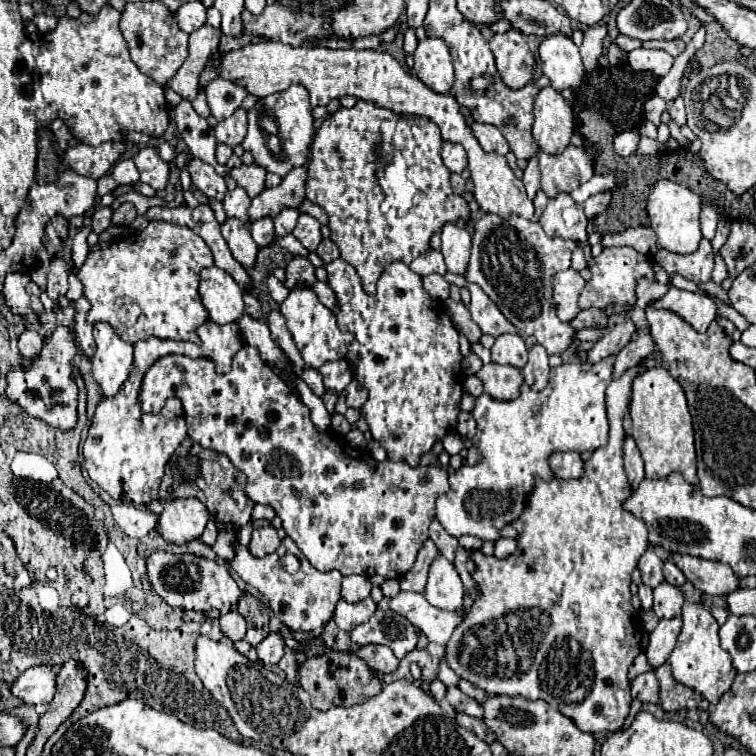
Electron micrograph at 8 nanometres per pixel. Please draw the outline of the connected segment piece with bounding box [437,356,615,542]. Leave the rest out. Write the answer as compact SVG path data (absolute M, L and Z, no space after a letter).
M607 356L607 358L601 360L599 364L591 364L591 362L561 364L561 366L557 366L557 368L551 368L549 384L547 384L545 390L535 392L535 390L531 390L527 384L523 384L523 386L521 386L519 398L507 400L507 402L495 400L495 398L491 398L489 394L481 394L481 396L477 398L475 408L473 408L473 418L475 418L475 422L477 422L477 432L475 432L475 436L473 436L471 442L479 448L483 460L481 460L479 464L475 464L475 466L461 466L457 472L449 474L449 492L447 492L447 494L441 494L441 496L437 498L437 520L441 522L441 526L443 526L451 536L455 536L455 538L469 534L469 536L477 536L477 538L481 538L481 540L497 542L499 536L501 536L501 534L499 534L501 528L503 528L505 524L513 524L513 522L523 514L523 510L527 508L529 496L531 496L531 492L533 492L533 488L535 488L535 476L539 476L539 478L545 480L545 482L549 482L549 480L555 478L555 476L553 476L553 470L551 470L551 466L549 466L549 456L551 456L551 454L555 454L555 452L569 452L569 450L587 452L587 450L597 450L599 446L605 446L605 442L607 442L607 432L609 432L609 420L607 420L607 412L605 412L605 390L607 390L607 386L611 384L613 364L615 364L615 356Z

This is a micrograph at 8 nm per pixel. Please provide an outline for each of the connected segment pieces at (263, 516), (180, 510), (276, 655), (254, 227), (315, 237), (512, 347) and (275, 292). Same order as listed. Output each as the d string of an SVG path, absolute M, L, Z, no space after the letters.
M255 504L255 508L253 508L253 520L273 520L273 518L275 518L275 510L271 506Z
M197 498L167 500L165 510L159 516L157 530L167 542L187 544L203 534L207 522L209 512Z
M271 632L259 646L257 646L257 654L259 654L259 660L267 666L271 664L277 664L281 658L283 658L283 640L277 632Z
M271 218L255 220L255 222L249 224L249 232L251 232L251 236L253 236L253 240L255 240L257 246L267 246L273 240L273 236L275 236L275 232L273 232L273 220Z
M301 214L297 220L297 226L293 230L293 236L309 250L315 252L319 242L321 242L321 224L317 222L317 218L309 216L309 214Z
M501 334L493 348L491 358L497 364L509 364L515 368L523 368L527 364L527 346L519 334Z
M273 274L267 278L267 286L269 286L271 298L273 298L277 304L281 304L281 302L287 298L287 294L289 294L289 290L283 286L283 282L279 282Z

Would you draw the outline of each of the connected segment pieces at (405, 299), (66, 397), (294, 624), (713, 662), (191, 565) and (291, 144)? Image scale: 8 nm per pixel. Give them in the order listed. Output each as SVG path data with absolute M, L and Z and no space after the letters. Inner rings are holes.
M337 258L337 260L329 262L329 264L325 264L325 270L327 270L327 284L331 286L331 290L333 290L335 296L337 296L337 310L335 310L337 326L339 326L343 332L351 332L351 334L355 336L355 340L349 344L349 350L347 350L349 368L351 368L355 380L361 382L361 386L365 386L365 388L369 390L369 398L367 398L367 402L365 402L363 408L361 408L361 410L363 410L363 418L367 420L373 438L387 450L387 458L389 458L389 460L407 462L409 466L417 468L421 456L427 454L427 452L433 448L435 442L443 440L445 434L457 426L457 416L459 416L459 412L461 412L459 402L461 402L461 398L463 398L463 376L461 376L461 388L459 388L459 372L461 372L461 360L463 360L463 356L461 356L461 352L459 352L459 332L455 330L453 322L451 322L451 320L447 318L447 314L443 312L441 304L439 304L437 300L433 300L433 298L425 292L423 284L421 284L421 276L419 276L417 272L413 272L405 262L391 262L391 264L383 270L383 274L379 276L379 282L377 282L377 296L369 296L369 294L363 290L357 270L355 270L351 264L347 264L343 258Z
M59 324L51 336L45 338L41 352L29 360L23 368L9 370L7 374L7 398L21 406L29 416L47 422L55 430L73 430L77 426L77 384L73 380L73 358L77 354L73 328Z
M213 518L213 520L217 522L219 528L233 534L233 552L235 552L235 556L233 556L233 560L229 560L229 566L239 574L241 580L255 586L269 600L271 610L275 612L275 616L287 628L309 632L313 628L321 628L323 624L327 624L333 618L335 604L341 598L341 594L339 594L341 592L341 574L337 570L333 570L333 572L315 570L309 564L309 560L301 554L301 550L295 546L295 542L291 538L285 538L283 548L279 548L275 554L269 554L265 558L255 558L251 554L251 550L239 542L239 528L233 522L223 524L217 518ZM287 552L291 552L291 554L295 554L299 558L299 570L295 574L289 574L281 564L281 558Z
M685 600L683 604L683 628L677 640L677 646L673 654L669 656L669 664L673 668L673 676L677 682L693 688L695 692L703 694L711 704L717 704L719 698L731 688L737 670L731 666L729 654L719 648L719 636L717 636L719 624L711 616L707 608L701 604Z
M161 550L153 552L147 558L147 576L155 594L159 594L169 606L183 610L195 610L195 612L217 610L225 614L237 606L237 600L243 594L237 582L231 578L227 566L189 552L185 554L173 554Z
M291 86L281 94L261 98L249 112L249 130L243 140L243 148L255 156L255 164L263 166L267 172L275 172L281 178L297 166L305 166L309 158L309 146L315 136L313 116L309 106L309 94L303 86Z

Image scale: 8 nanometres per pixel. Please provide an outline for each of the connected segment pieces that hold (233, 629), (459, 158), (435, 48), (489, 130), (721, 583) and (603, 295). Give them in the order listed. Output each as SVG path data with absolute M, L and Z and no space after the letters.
M229 612L229 614L221 616L221 630L231 640L241 640L241 638L245 638L245 632L247 632L245 618L239 612Z
M443 142L443 162L451 172L461 174L467 168L467 154L461 144Z
M425 38L419 42L413 58L415 58L413 72L417 74L417 78L431 90L449 94L455 78L451 54L445 42L441 42L441 38Z
M473 122L471 124L471 130L475 134L475 138L479 140L481 148L487 150L487 152L497 152L497 154L507 154L509 152L509 144L507 140L503 138L503 134L491 126L491 124L479 124L479 122Z
M673 552L671 560L677 562L677 566L685 570L685 578L705 594L725 596L737 588L737 576L733 576L733 570L721 562L695 558L681 552Z
M603 248L603 252L593 260L591 264L591 282L585 284L583 292L581 292L581 298L579 298L579 306L581 310L585 308L607 308L611 304L635 304L635 284L637 284L637 278L641 276L647 276L647 278L653 278L653 270L651 270L651 258L645 256L645 254L639 254L635 248Z

